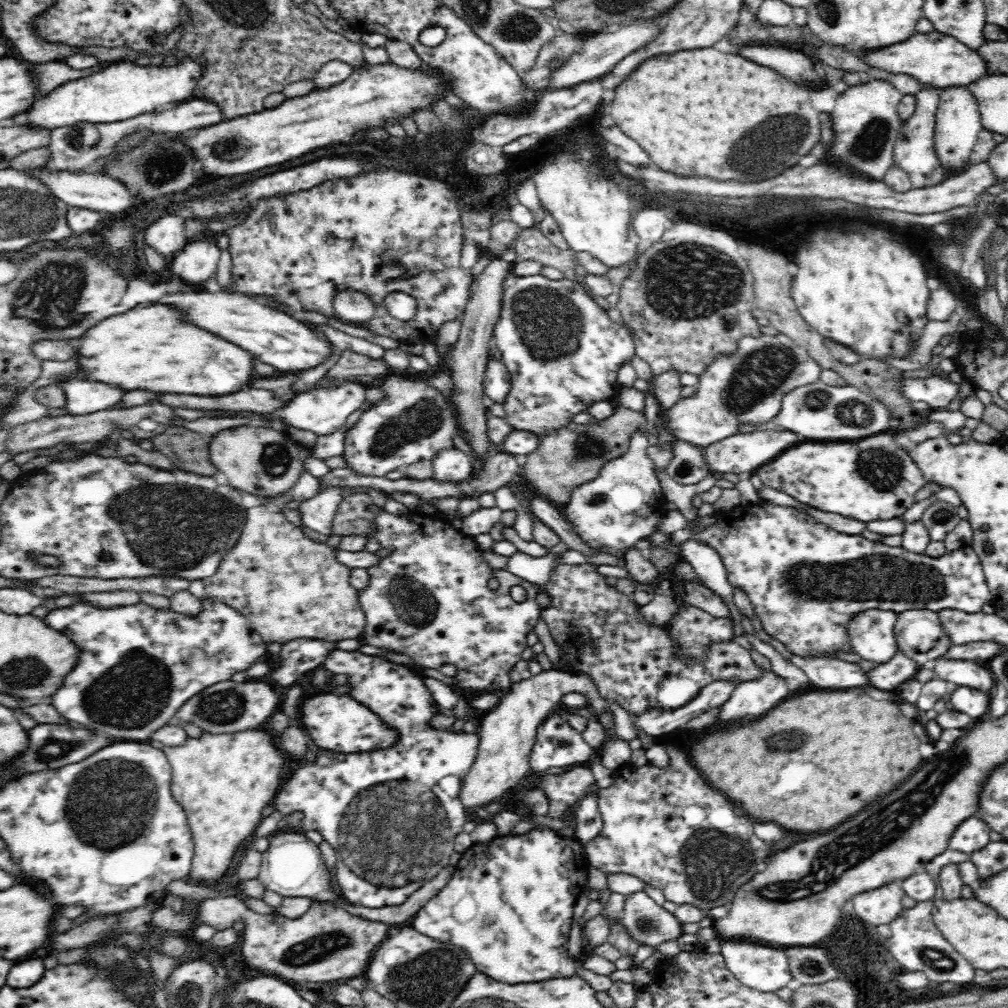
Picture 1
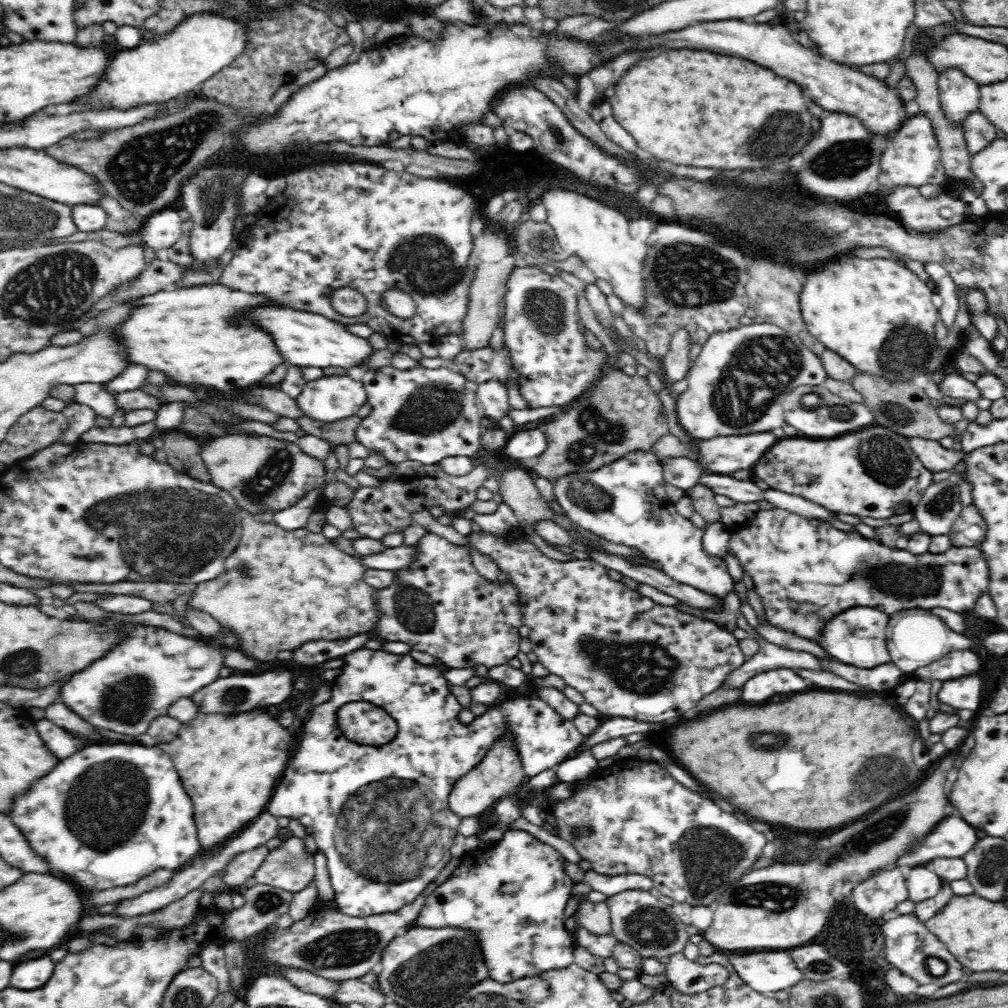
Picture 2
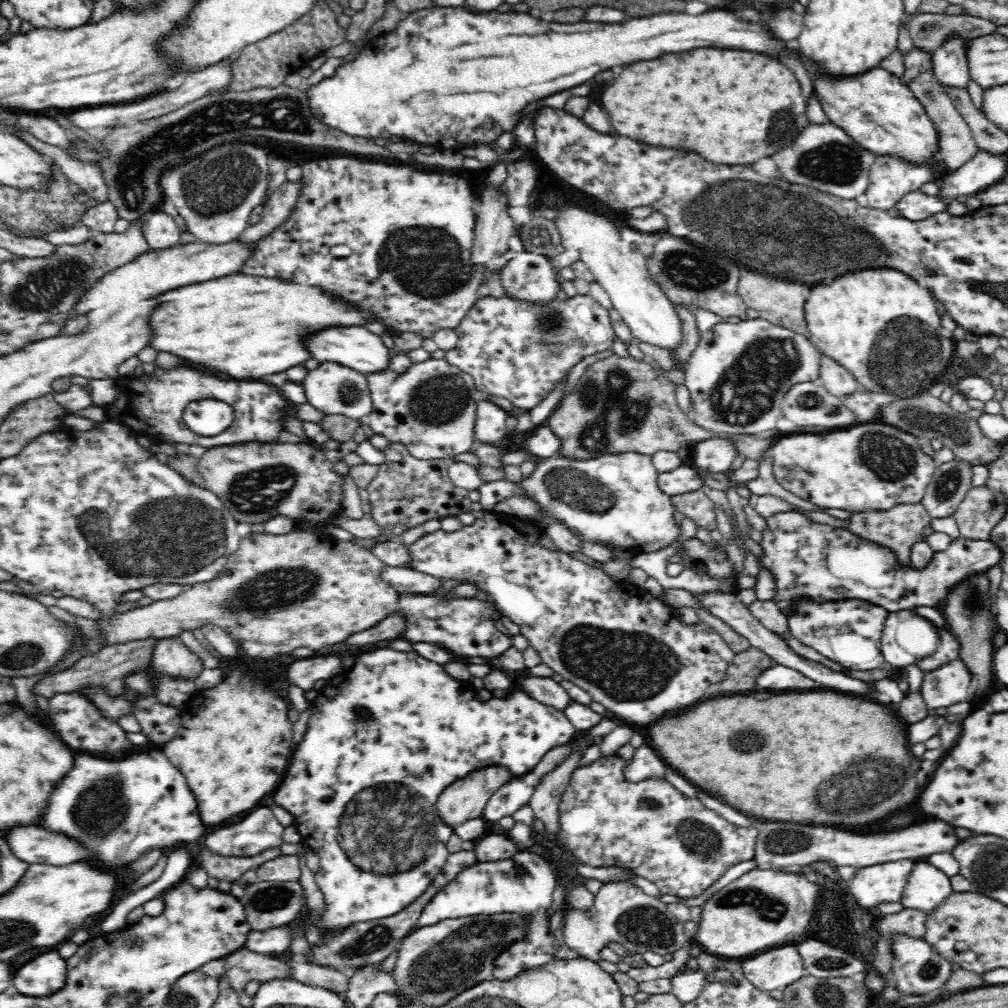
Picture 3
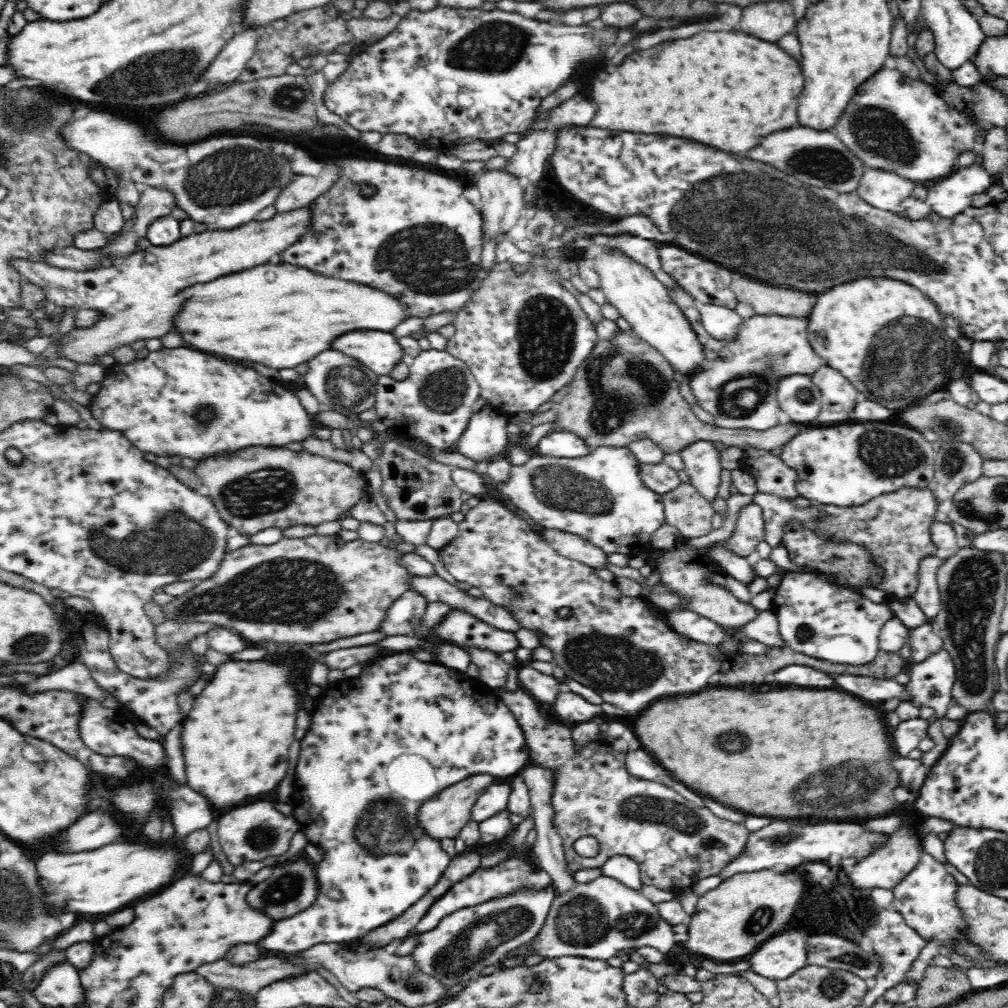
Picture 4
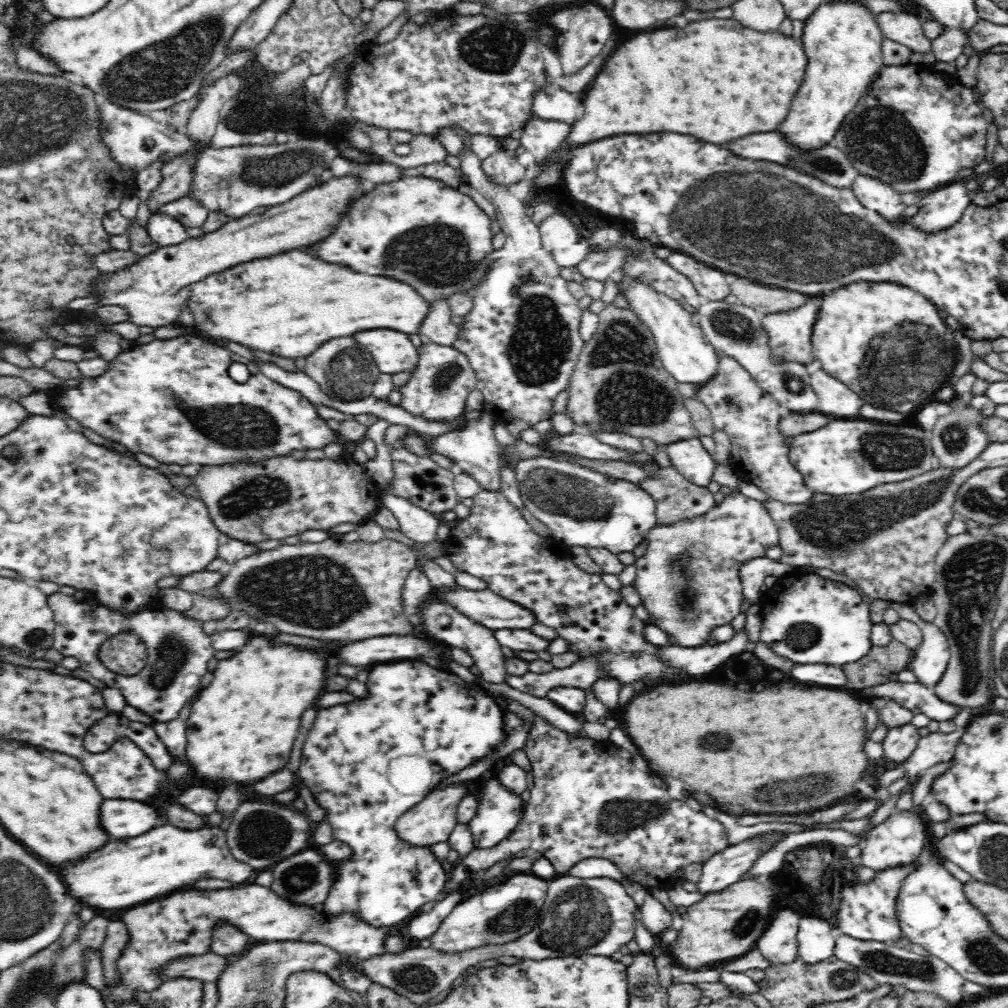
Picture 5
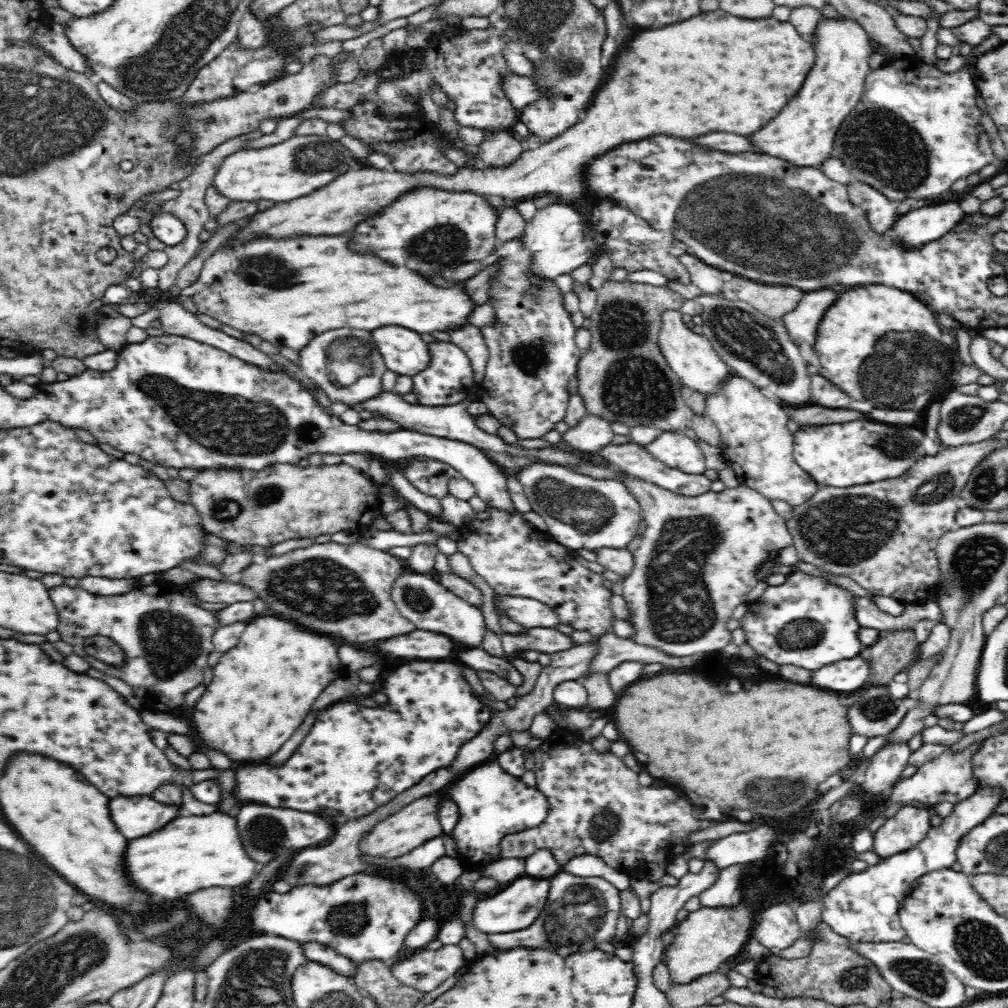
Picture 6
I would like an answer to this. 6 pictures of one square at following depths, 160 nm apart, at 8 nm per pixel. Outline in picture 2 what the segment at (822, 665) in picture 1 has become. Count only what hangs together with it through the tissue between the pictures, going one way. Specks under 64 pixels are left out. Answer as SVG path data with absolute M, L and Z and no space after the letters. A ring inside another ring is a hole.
M741 611L736 614L736 625L748 632L750 636L757 638L759 649L754 656L748 657L740 668L732 670L724 678L724 682L720 684L720 688L723 688L723 690L741 690L750 677L779 668L800 667L808 670L824 670L822 662L809 652L787 649L786 647L769 643L748 625Z

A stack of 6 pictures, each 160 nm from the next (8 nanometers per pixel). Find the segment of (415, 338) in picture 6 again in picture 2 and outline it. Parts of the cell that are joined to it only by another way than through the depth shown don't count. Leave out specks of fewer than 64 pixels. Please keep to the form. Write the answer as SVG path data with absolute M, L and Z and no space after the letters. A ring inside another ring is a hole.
M270 306L270 308L248 310L244 312L244 316L272 336L284 362L292 366L316 366L322 369L328 366L350 368L350 366L360 366L372 354L373 349L368 339L350 334L338 321L316 316L311 312Z

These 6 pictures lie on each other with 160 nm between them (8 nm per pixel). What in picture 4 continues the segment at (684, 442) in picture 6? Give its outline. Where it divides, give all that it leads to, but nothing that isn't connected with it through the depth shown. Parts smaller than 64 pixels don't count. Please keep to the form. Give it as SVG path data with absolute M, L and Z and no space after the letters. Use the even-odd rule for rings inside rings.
M698 440L680 452L686 474L698 492L713 503L718 496L723 471L720 459L722 447Z

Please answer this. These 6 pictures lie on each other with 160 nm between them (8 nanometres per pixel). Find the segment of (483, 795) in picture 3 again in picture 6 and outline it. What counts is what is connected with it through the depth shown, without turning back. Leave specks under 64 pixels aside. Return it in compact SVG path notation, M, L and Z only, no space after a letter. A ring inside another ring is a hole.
M438 794L419 798L386 820L374 825L374 828L371 828L369 833L366 833L359 842L360 854L376 856L376 858L396 858L410 853L411 850L428 842L428 840L441 837L444 832L439 819L439 806L443 798Z

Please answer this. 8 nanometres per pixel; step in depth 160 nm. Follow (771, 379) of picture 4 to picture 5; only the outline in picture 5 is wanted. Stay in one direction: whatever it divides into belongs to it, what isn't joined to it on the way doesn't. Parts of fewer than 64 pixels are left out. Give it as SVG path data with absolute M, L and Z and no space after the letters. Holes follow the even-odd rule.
M814 304L802 308L763 315L762 327L768 335L768 347L772 351L772 361L798 362L810 364L815 356L812 348L812 328L818 308ZM718 352L718 364L716 374L700 385L696 391L696 397L711 414L711 420L716 429L722 429L730 437L732 443L732 455L730 466L736 470L739 479L749 481L758 486L762 492L770 498L779 500L786 504L804 504L808 502L814 493L805 486L803 475L794 468L788 458L790 448L785 444L785 438L779 436L778 422L788 410L779 405L770 393L764 392L757 384L754 377L734 358L728 358L725 354Z

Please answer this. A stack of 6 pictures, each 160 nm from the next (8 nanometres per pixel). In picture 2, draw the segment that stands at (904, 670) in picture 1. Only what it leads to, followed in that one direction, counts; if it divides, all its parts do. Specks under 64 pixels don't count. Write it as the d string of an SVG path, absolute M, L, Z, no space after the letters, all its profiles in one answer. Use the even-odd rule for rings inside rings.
M824 660L824 664L830 672L834 672L858 686L872 688L872 690L886 690L886 688L894 690L901 684L902 678L907 675L891 660L886 664L874 666L874 668L858 668L852 664L830 662L830 660Z

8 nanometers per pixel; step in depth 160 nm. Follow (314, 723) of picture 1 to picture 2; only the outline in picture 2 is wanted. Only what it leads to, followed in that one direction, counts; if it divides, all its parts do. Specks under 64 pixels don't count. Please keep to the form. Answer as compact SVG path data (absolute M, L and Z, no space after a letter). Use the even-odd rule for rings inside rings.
M366 701L348 702L342 710L336 710L336 727L342 735L356 744L382 746L392 742L398 732L398 723L382 707Z

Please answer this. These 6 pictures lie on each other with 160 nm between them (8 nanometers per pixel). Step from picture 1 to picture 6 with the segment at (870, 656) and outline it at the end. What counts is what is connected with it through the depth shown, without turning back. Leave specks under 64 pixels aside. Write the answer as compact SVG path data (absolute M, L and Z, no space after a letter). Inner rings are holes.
M796 570L787 573L783 584L769 586L760 598L748 603L749 609L740 623L746 632L748 644L757 654L765 656L768 660L774 660L776 664L796 664L808 670L816 670L826 664L860 655L864 646L858 638L861 624L855 613L857 598L858 596L851 590L832 584L821 576Z

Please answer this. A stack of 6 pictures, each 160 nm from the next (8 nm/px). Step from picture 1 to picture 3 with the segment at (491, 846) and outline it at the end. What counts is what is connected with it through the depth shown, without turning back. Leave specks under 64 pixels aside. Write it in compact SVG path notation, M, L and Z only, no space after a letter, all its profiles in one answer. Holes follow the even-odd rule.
M526 805L513 814L515 825L509 830L508 839L516 845L516 854L512 858L496 862L472 860L468 868L458 872L458 876L438 892L430 904L424 908L417 926L431 926L442 920L462 918L462 916L494 916L494 914L518 914L527 920L528 927L524 936L516 938L510 946L498 954L494 962L494 978L510 980L522 970L544 967L554 962L558 949L556 937L549 928L552 915L552 900L557 888L556 870L542 855L532 853L529 848L535 844L532 826L534 814Z

